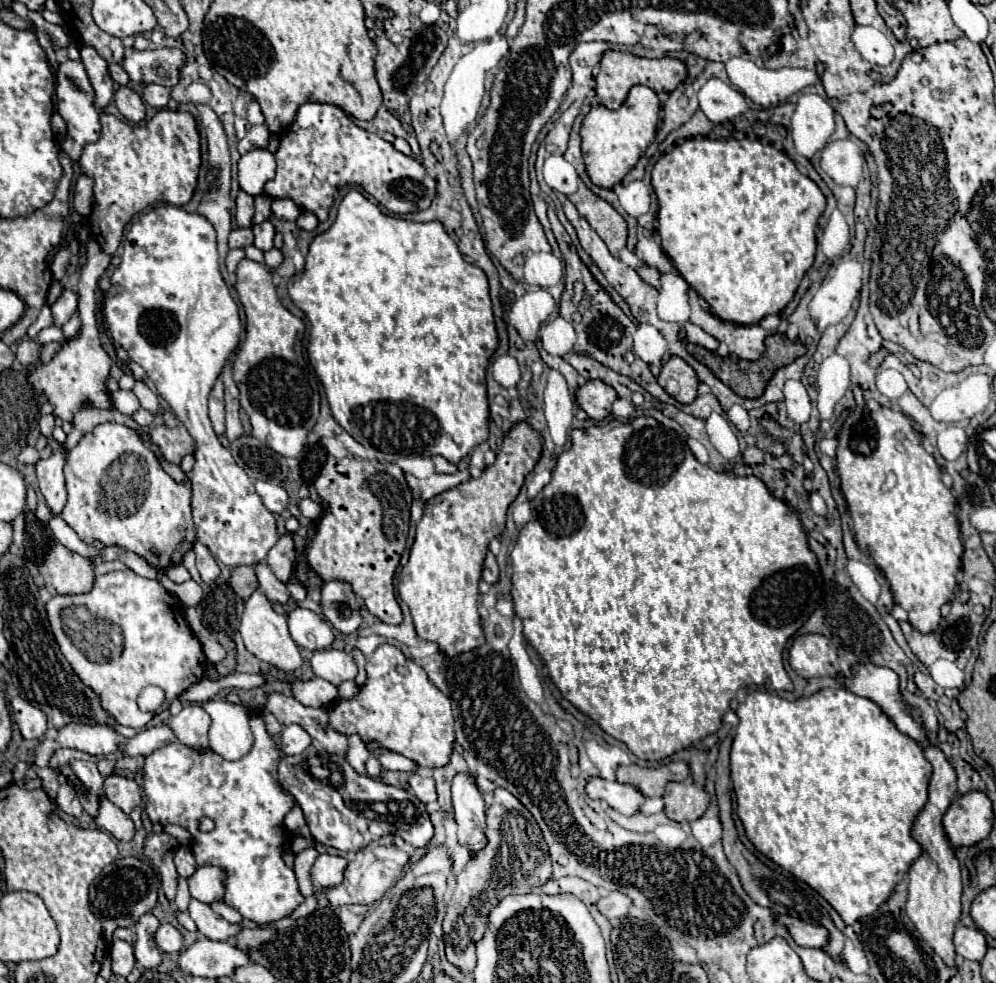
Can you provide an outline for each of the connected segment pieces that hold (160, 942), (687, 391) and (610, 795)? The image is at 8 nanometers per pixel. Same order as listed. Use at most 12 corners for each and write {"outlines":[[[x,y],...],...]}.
{"outlines":[[[161,924],[155,942],[163,952],[177,954],[183,934],[173,924]],[[679,356],[657,380],[681,404],[697,398],[699,378]],[[603,778],[587,782],[591,798],[605,800],[625,816],[639,812],[647,800],[631,784]]]}

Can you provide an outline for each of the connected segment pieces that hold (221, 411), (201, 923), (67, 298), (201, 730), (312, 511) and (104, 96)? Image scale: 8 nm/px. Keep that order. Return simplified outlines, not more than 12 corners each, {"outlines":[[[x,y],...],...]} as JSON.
{"outlines":[[[223,382],[209,394],[209,420],[217,436],[225,434]],[[191,898],[189,914],[211,940],[235,938],[241,930]],[[63,290],[51,306],[55,326],[67,324],[77,310],[77,296]],[[185,704],[163,724],[187,746],[209,746],[209,714]],[[311,498],[301,500],[303,516],[309,520],[321,514],[321,506]],[[91,46],[81,48],[95,106],[103,110],[113,98],[107,62]]]}

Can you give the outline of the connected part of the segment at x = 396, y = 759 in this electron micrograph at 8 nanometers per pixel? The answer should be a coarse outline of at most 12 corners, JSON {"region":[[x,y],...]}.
{"region":[[393,752],[379,754],[383,770],[417,770],[405,756]]}

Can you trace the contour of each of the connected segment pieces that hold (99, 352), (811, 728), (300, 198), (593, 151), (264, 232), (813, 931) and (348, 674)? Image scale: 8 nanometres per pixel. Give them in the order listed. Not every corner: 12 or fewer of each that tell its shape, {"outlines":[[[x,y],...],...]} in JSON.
{"outlines":[[[79,284],[79,336],[29,378],[71,422],[85,402],[113,408],[97,294]],[[755,690],[745,832],[845,924],[889,900],[931,764],[873,700]],[[305,102],[281,134],[271,198],[319,222],[341,186],[393,214],[435,198],[421,162]],[[633,86],[591,108],[581,148],[595,186],[613,188],[655,140],[661,102]],[[271,220],[253,226],[255,246],[263,252],[273,248],[275,228]],[[777,916],[799,946],[823,948],[829,930],[821,924]],[[345,650],[313,652],[315,676],[339,686],[355,680],[357,664]]]}

